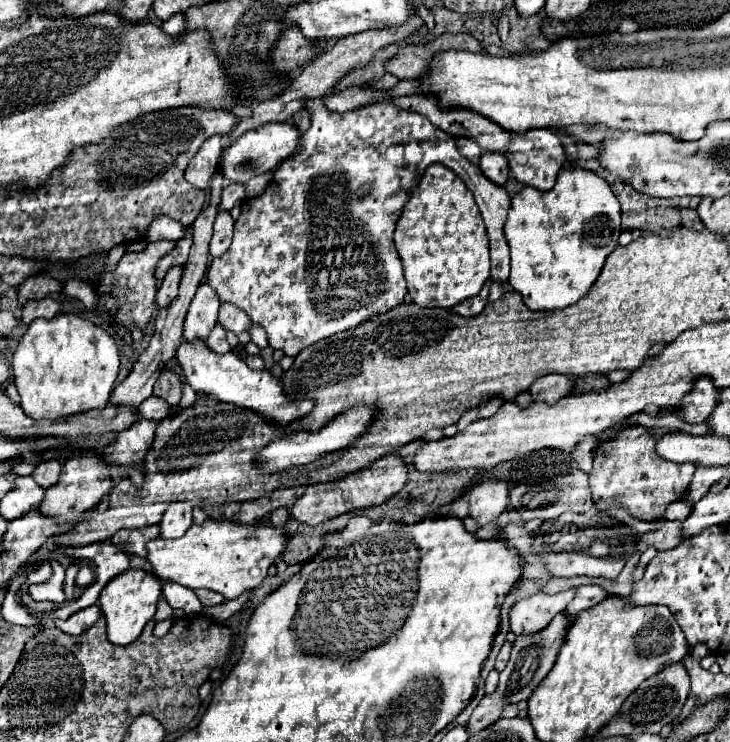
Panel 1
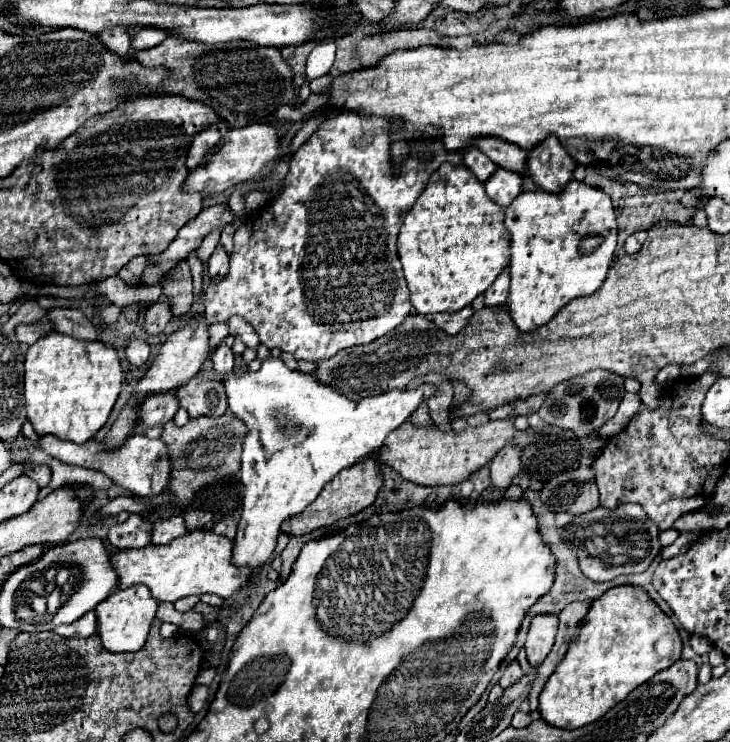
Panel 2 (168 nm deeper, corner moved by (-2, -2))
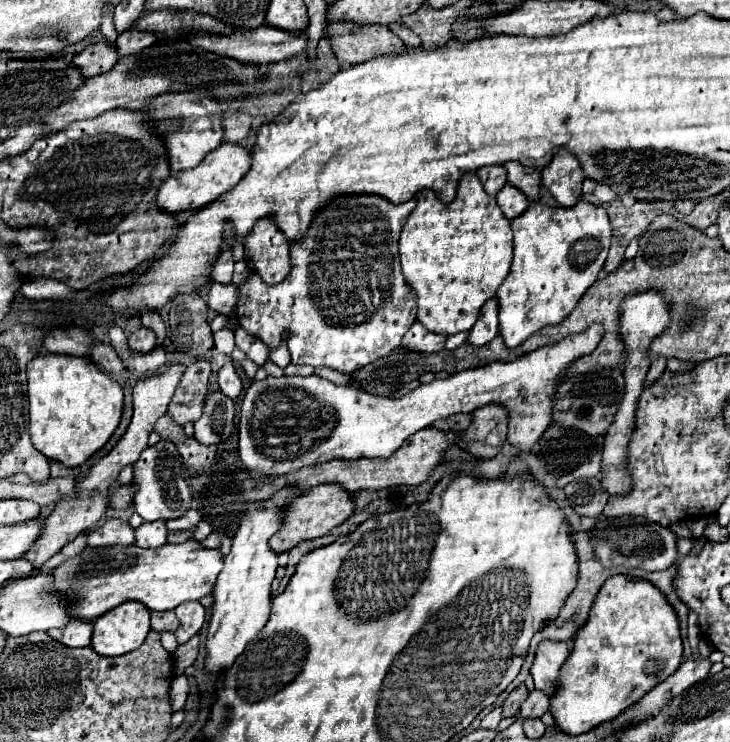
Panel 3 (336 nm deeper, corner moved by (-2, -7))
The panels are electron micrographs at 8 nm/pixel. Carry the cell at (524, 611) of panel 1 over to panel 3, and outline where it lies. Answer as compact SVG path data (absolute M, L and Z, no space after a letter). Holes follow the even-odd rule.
M541 642L535 654L535 662L531 668L535 688L545 692L549 698L557 690L557 680L559 680L559 670L565 664L569 656L569 644L567 642Z

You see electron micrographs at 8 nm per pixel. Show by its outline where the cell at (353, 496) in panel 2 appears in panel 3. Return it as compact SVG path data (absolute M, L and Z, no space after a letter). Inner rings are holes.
M323 484L309 488L305 496L301 496L301 500L293 500L293 504L289 504L289 512L285 512L285 524L281 524L281 528L271 536L269 548L273 548L273 552L279 554L289 552L299 542L325 536L331 528L343 524L351 514L353 514L353 500L337 484Z

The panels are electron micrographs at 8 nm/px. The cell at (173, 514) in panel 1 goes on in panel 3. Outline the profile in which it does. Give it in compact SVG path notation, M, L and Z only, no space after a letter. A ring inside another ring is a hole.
M163 520L143 522L135 530L135 544L139 548L159 548L167 544L167 526Z

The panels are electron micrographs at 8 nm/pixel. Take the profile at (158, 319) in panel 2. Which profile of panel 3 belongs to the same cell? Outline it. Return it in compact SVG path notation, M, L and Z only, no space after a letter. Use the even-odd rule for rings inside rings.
M139 328L129 336L129 348L139 354L147 354L155 348L155 334L147 328Z

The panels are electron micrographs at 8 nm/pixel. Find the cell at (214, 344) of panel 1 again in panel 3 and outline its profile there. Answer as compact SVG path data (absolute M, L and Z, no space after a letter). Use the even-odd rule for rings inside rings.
M227 362L221 370L219 370L219 390L225 392L225 396L229 396L231 400L237 400L243 392L243 384L241 378L237 376L235 368L231 362Z

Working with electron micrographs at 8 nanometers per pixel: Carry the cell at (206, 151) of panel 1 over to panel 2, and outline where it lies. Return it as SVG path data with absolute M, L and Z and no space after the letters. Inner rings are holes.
M209 127L209 129L203 129L191 143L189 147L189 155L187 155L187 167L189 171L195 171L203 161L205 161L205 155L209 155L209 151L213 151L213 147L217 147L221 139L221 133L217 127Z

